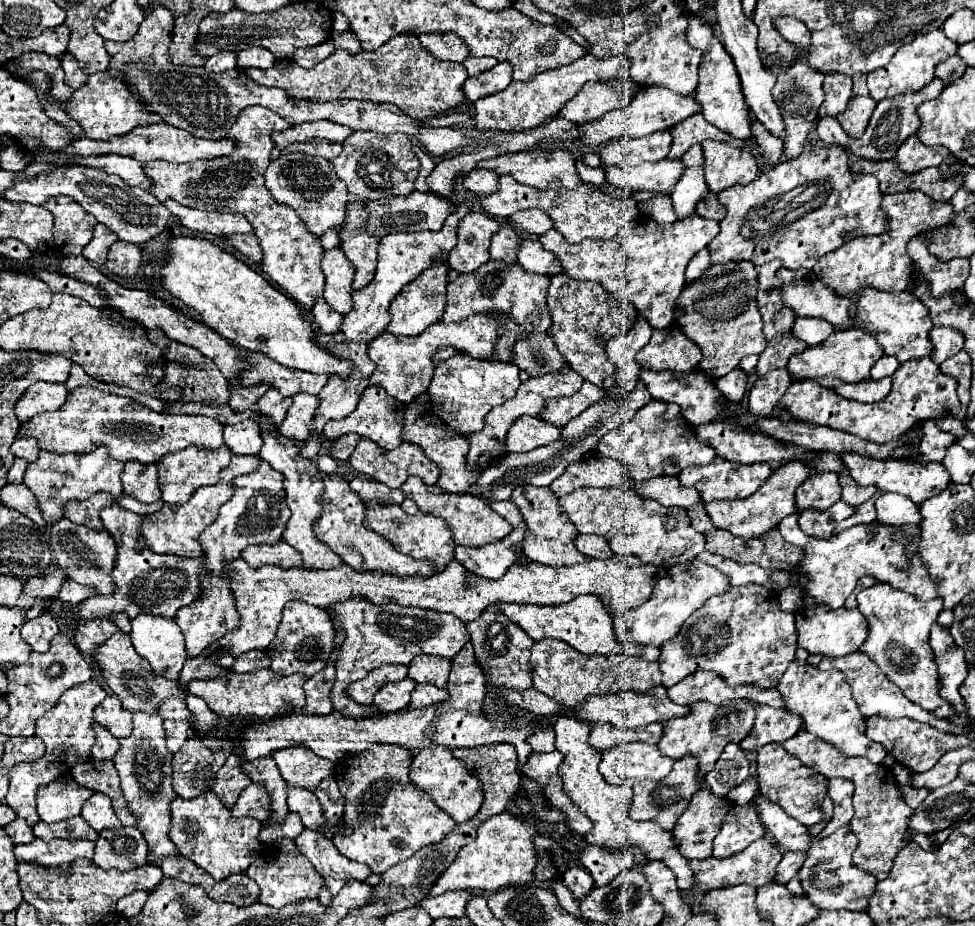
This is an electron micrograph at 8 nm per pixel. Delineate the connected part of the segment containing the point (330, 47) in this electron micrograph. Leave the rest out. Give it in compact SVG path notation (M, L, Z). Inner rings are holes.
M328 39L326 43L320 43L316 47L299 48L294 53L294 61L300 65L300 67L314 67L316 63L324 61L330 53L334 51L334 43Z

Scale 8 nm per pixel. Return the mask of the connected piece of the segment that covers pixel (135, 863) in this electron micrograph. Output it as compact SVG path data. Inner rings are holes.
M134 827L104 829L96 841L92 863L100 869L130 871L146 863L148 847L142 833Z

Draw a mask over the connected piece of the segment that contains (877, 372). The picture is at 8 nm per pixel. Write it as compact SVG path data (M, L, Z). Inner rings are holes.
M884 355L882 359L878 359L878 361L874 363L874 367L872 367L872 371L870 371L870 379L882 379L882 377L888 377L888 375L892 375L892 373L898 369L898 365L900 365L898 359Z

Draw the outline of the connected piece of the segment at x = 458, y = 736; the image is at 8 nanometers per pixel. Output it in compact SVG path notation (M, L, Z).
M470 641L452 659L447 688L450 699L438 705L426 707L426 709L414 709L414 711L402 709L396 713L370 717L370 719L348 719L336 711L324 717L292 713L288 717L272 719L268 723L248 725L244 729L236 729L224 721L218 723L218 715L214 715L214 711L210 711L202 699L192 697L190 693L186 697L186 705L194 713L200 733L212 733L214 739L222 739L222 737L234 739L238 745L244 747L248 761L270 755L274 749L300 745L300 743L310 747L318 757L330 759L330 761L340 761L346 755L362 753L372 743L396 743L406 749L424 749L430 745L444 745L444 747L456 749L456 747L480 747L480 745L490 745L490 743L510 743L518 751L518 765L524 767L526 757L532 753L530 745L526 743L526 737L532 733L532 729L528 727L524 719L512 719L506 713L500 719L492 719L480 713L482 699L486 693L486 679L482 675L482 669L476 665L474 649Z

